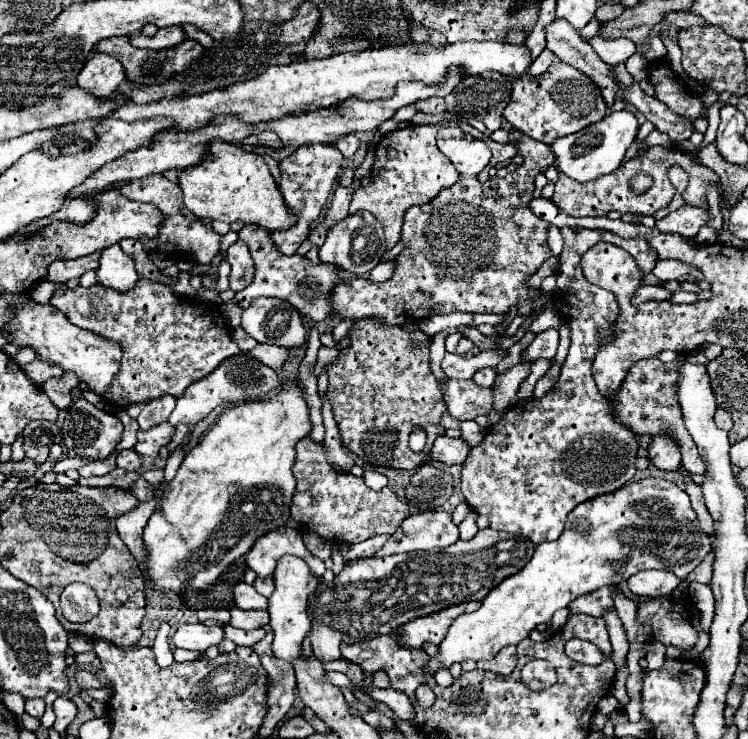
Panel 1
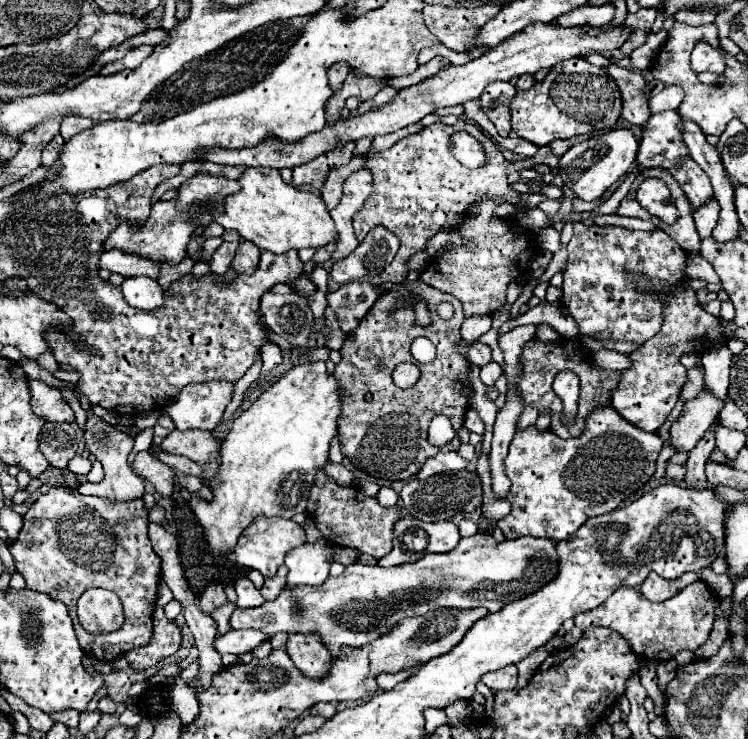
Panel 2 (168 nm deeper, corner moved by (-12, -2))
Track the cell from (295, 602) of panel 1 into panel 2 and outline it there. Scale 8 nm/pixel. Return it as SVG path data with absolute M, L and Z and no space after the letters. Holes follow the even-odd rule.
M324 538L312 542L312 544L306 542L302 546L296 546L294 550L290 550L286 554L286 566L290 568L290 572L288 572L288 584L290 586L298 586L298 584L320 586L328 578L328 570L330 570L332 558L334 558L334 546L328 540L324 540Z

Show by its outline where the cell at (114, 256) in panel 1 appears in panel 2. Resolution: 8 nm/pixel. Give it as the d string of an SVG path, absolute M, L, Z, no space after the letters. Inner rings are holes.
M136 276L136 278L126 278L122 284L122 294L124 300L138 310L158 310L164 304L164 294L158 282L152 282L150 278Z

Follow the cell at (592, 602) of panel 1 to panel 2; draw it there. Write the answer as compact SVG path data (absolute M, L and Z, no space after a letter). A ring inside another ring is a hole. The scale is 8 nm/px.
M704 580L692 582L674 598L658 604L646 600L634 588L620 588L596 610L590 610L588 614L578 614L574 622L580 630L588 630L594 626L610 628L618 632L630 644L634 654L638 654L640 658L664 662L672 660L676 652L696 650L708 640L716 618L716 606L718 606L718 594Z

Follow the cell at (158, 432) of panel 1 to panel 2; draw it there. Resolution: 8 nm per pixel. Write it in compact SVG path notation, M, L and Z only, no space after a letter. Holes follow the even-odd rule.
M174 430L164 438L160 448L168 450L170 454L186 456L196 464L204 466L204 474L202 474L204 482L208 482L208 478L212 478L220 466L220 440L214 438L212 432Z

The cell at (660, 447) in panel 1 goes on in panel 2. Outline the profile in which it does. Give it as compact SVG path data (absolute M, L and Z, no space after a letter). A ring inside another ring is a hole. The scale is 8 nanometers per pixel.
M702 388L696 398L684 404L684 410L672 422L670 444L674 444L678 452L690 452L702 438L702 434L716 422L722 408L724 400Z

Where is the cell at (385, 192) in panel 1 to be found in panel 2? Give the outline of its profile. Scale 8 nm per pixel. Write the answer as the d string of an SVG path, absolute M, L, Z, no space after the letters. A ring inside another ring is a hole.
M458 120L454 126L446 124L432 124L424 128L420 134L412 134L396 142L390 150L384 152L372 152L366 156L364 168L372 172L372 194L364 202L362 210L358 210L352 218L354 232L358 242L366 238L366 234L374 226L384 226L400 240L400 250L396 252L394 260L380 272L382 282L400 284L408 276L408 260L412 254L426 248L426 242L436 236L438 232L448 232L452 228L460 228L464 218L472 214L472 206L482 202L482 198L488 200L504 200L508 204L520 204L520 192L510 188L508 174L520 172L524 168L534 168L538 164L548 164L554 174L558 174L558 156L552 154L548 146L540 148L534 158L526 158L522 162L508 162L500 148L474 124L468 124L464 120ZM454 132L470 132L486 152L486 162L478 170L468 170L462 166L448 150L450 136Z

